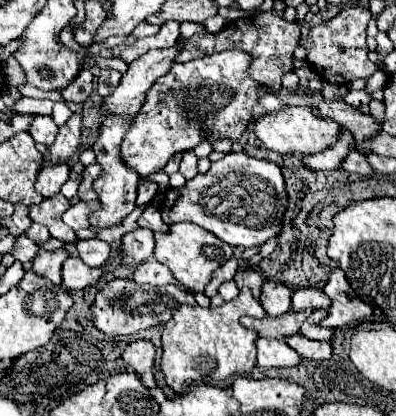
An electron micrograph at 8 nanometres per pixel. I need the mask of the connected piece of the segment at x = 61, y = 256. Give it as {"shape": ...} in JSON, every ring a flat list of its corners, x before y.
{"shape":[[60,248,60,250,40,250,40,254,34,258,32,270,46,276,50,282,60,284,62,282,62,264,70,258,70,254]]}

